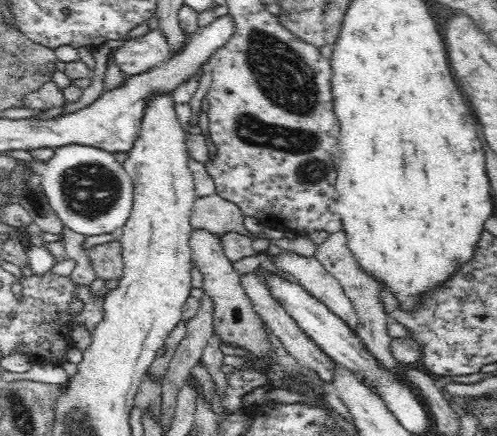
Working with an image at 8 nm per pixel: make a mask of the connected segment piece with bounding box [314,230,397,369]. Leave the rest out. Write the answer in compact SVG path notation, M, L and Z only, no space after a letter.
M327 231L326 236L324 236L320 242L316 243L314 256L339 282L342 292L346 295L346 298L348 298L355 313L354 318L358 320L356 321L356 319L354 319L353 322L355 333L364 341L364 345L367 346L368 350L381 361L381 364L395 369L397 362L394 357L392 357L392 354L390 354L390 336L388 336L387 333L380 287L368 276L362 275L353 260L349 258L349 252L345 250L341 231Z

